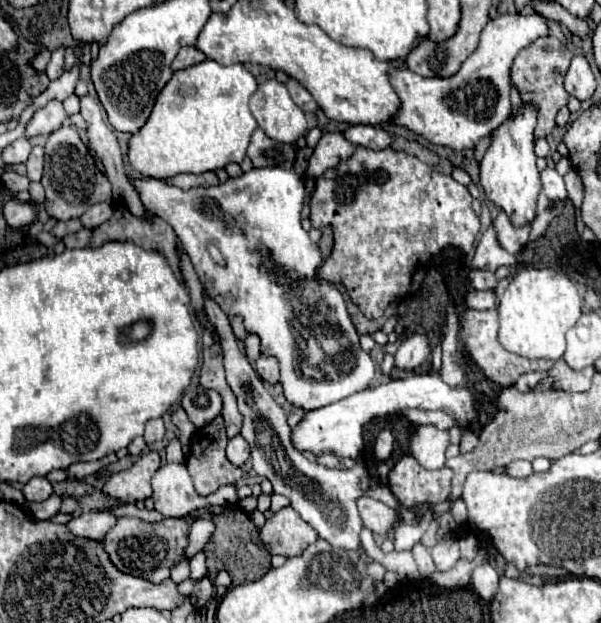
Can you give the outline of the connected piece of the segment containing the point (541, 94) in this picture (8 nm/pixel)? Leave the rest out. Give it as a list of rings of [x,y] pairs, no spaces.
[[[543,36],[531,42],[527,48],[523,48],[523,52],[515,56],[515,62],[511,68],[511,80],[517,86],[523,102],[533,102],[539,108],[539,122],[535,128],[537,138],[545,138],[555,128],[555,116],[569,100],[569,94],[563,88],[563,76],[569,68],[571,58],[573,58],[573,52],[553,36]]]

